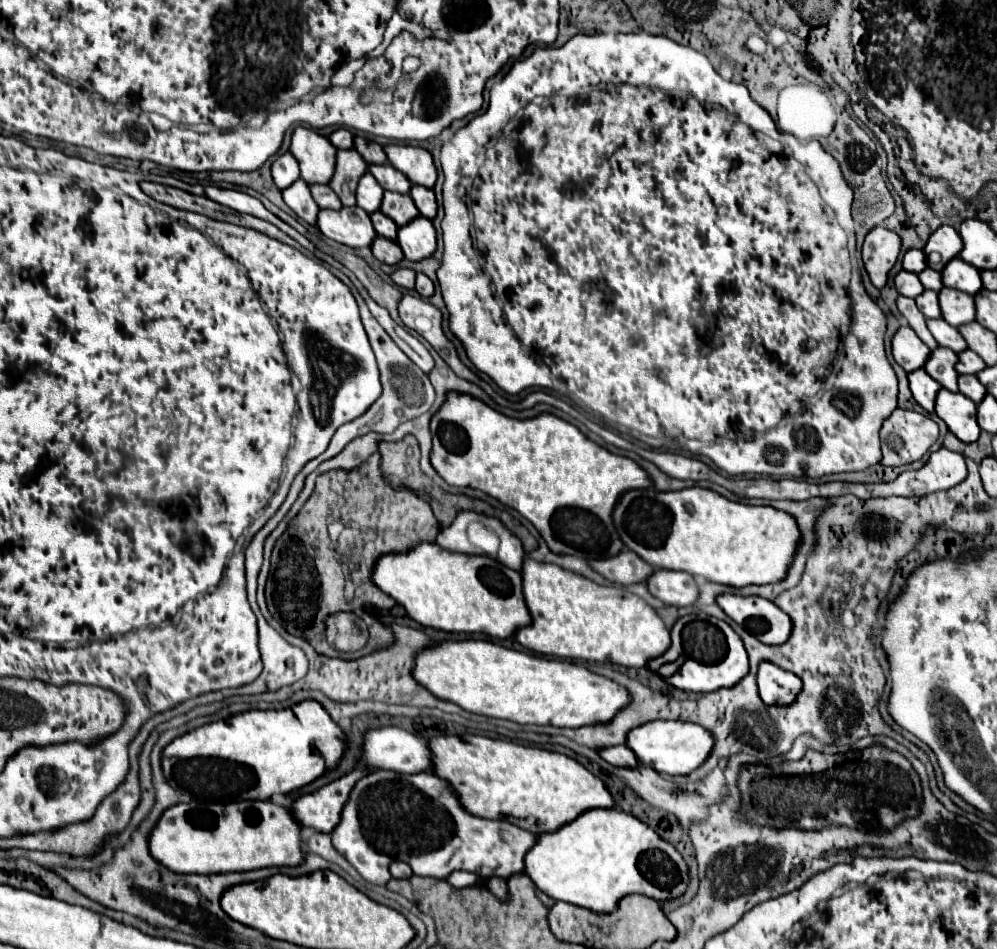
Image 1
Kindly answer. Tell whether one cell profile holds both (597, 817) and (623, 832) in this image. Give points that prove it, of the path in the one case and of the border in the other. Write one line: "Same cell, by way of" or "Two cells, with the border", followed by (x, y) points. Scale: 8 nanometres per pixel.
Same cell, by way of (609, 827)

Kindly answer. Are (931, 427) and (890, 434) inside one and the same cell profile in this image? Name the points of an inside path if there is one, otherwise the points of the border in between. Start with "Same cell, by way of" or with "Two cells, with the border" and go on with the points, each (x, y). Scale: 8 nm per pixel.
Same cell, by way of (893, 434)

